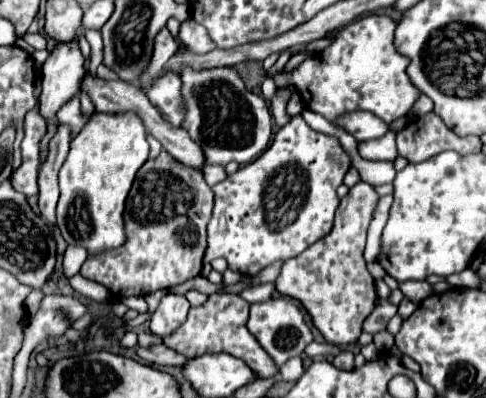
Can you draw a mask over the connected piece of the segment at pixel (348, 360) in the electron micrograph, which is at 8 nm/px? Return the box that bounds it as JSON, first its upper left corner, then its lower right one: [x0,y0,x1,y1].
[332,350,354,370]

